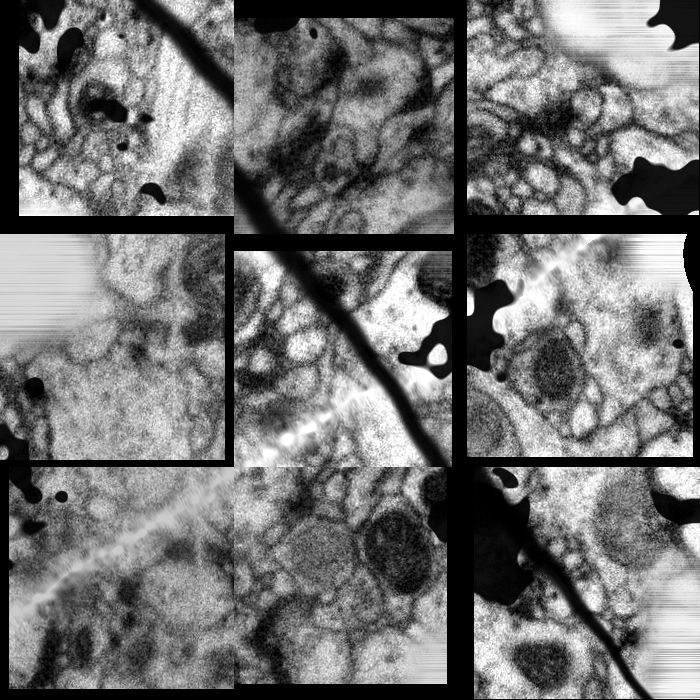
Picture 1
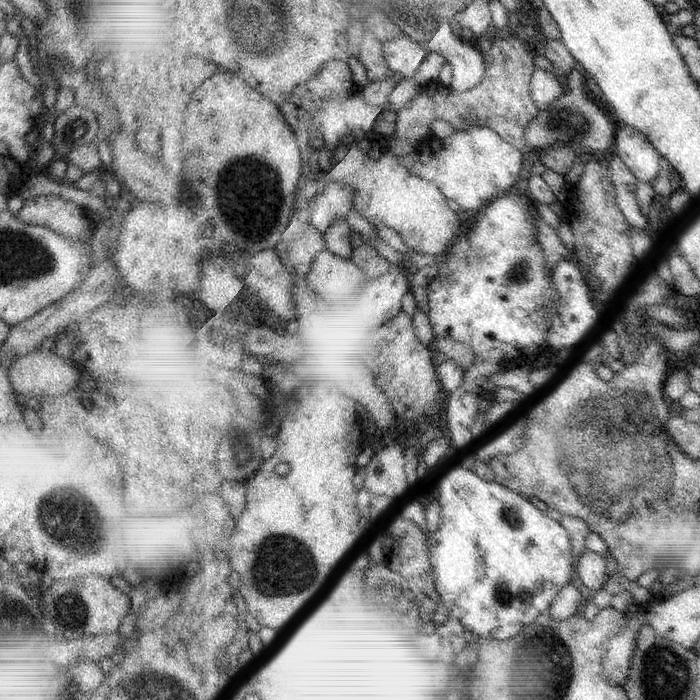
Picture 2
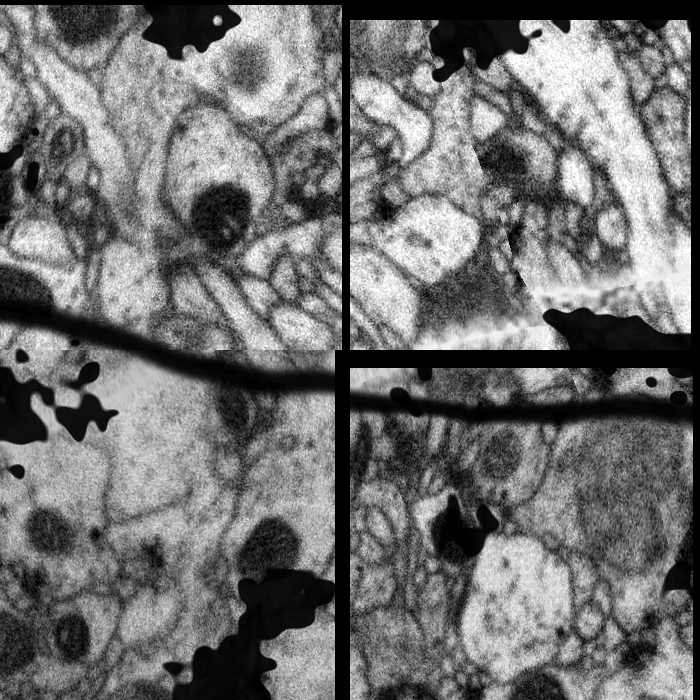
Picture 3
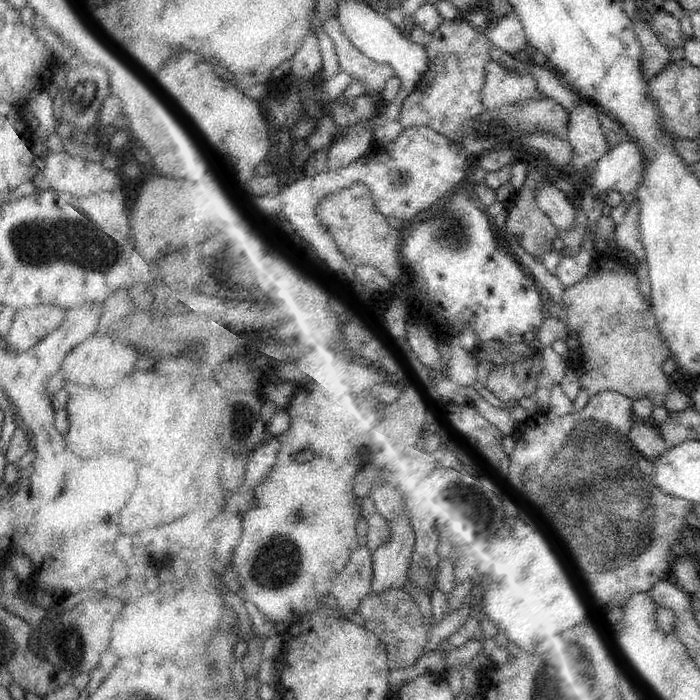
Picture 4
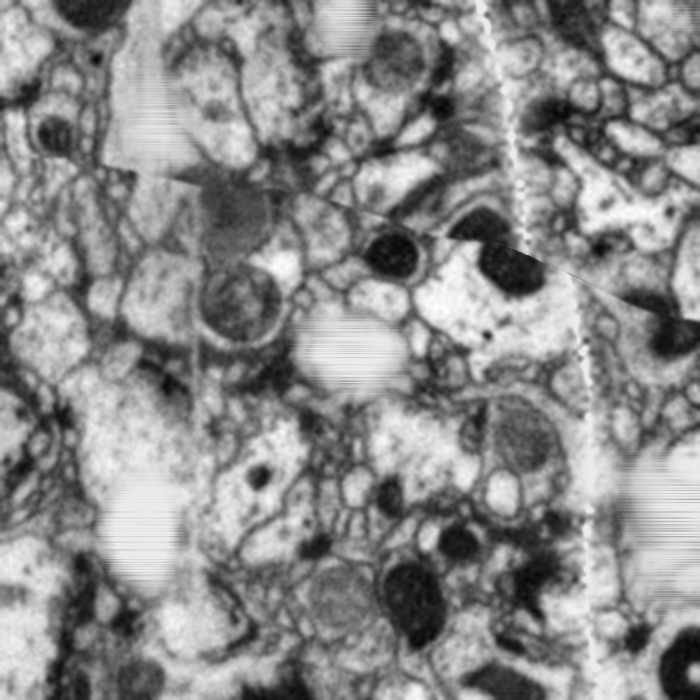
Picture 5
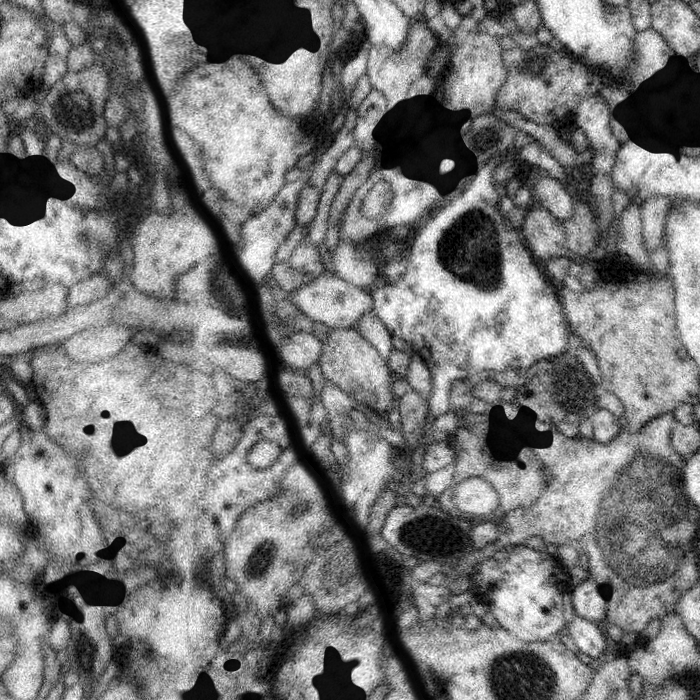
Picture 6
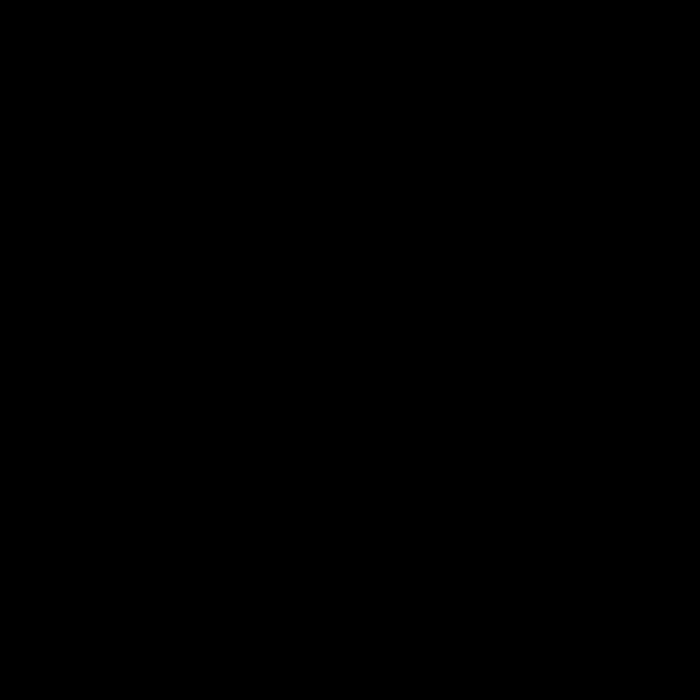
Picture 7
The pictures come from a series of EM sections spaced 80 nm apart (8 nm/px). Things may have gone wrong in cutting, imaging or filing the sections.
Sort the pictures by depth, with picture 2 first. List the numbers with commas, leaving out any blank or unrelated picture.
2, 3, 4, 6, 1, 5

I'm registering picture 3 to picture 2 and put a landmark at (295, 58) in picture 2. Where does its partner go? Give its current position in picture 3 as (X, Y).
(278, 100)

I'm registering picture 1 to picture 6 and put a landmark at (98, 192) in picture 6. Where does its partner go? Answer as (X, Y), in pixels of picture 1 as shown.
(106, 174)

